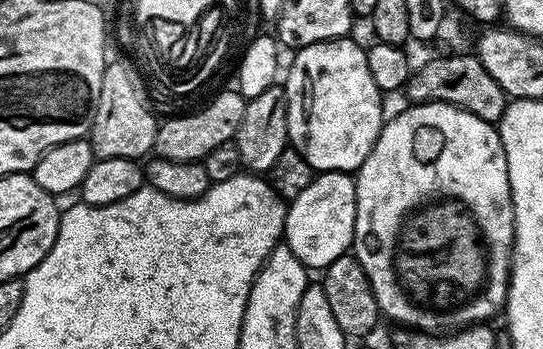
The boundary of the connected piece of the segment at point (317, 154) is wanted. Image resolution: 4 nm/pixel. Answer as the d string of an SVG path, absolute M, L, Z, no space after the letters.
M338 37L334 41L312 43L293 54L294 62L290 70L284 73L284 88L288 99L288 135L289 144L316 171L324 173L350 173L357 171L368 159L376 139L384 124L382 117L383 94L372 83L368 72L366 49L358 46L350 37Z

